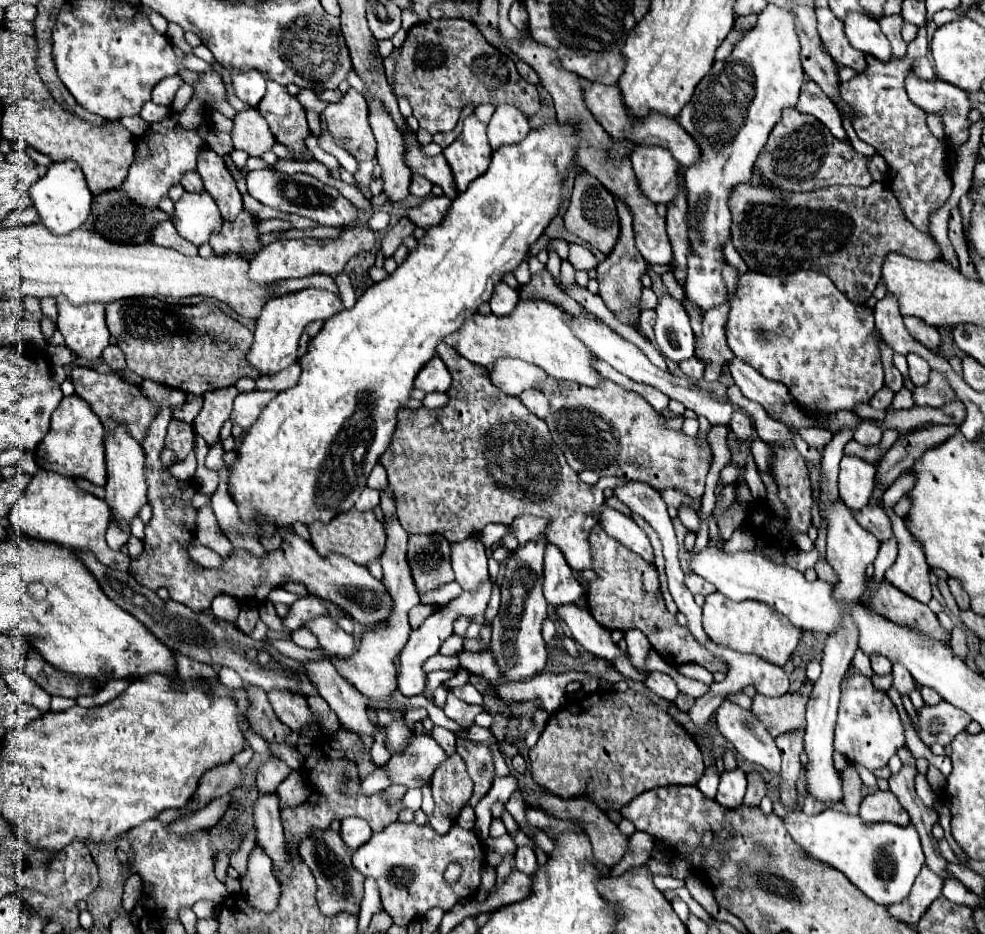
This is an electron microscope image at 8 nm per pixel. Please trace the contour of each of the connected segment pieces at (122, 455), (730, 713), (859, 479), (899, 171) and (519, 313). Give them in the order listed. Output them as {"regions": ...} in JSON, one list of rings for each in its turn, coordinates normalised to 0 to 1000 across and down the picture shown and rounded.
{"regions":[[[[119,457],[117,464],[107,466],[107,489],[109,489],[109,541],[123,566],[133,564],[133,558],[149,541],[149,515],[147,515],[147,485],[143,476],[129,466],[127,457]]],[[[734,751],[726,761],[726,770],[732,787],[742,793],[758,815],[764,815],[783,828],[791,828],[793,806],[789,804],[787,791],[777,783],[777,776],[764,766],[764,761]]],[[[856,487],[852,506],[852,530],[860,543],[874,545],[882,539],[884,526],[888,521],[888,498],[870,489]]],[[[935,29],[931,40],[923,46],[921,59],[917,63],[907,61],[903,67],[894,67],[892,63],[886,63],[886,59],[880,59],[880,76],[868,80],[862,87],[856,87],[852,93],[856,108],[868,119],[868,123],[864,125],[868,142],[874,151],[886,155],[890,164],[901,172],[903,190],[907,194],[903,196],[905,204],[911,204],[911,213],[921,234],[939,249],[943,241],[943,230],[959,219],[968,202],[961,183],[959,151],[951,149],[943,140],[939,132],[939,119],[931,115],[919,97],[919,82],[925,76],[927,65],[939,61],[941,55],[943,46],[939,29]]],[[[527,322],[525,329],[513,337],[486,337],[482,335],[472,344],[468,354],[462,354],[460,359],[452,361],[450,365],[464,374],[472,384],[490,391],[494,395],[501,393],[501,389],[509,382],[519,382],[519,384],[531,384],[537,387],[551,397],[555,397],[563,406],[574,406],[574,408],[586,408],[590,412],[606,414],[610,412],[612,404],[604,395],[602,378],[582,359],[580,352],[580,337],[555,322]]]]}

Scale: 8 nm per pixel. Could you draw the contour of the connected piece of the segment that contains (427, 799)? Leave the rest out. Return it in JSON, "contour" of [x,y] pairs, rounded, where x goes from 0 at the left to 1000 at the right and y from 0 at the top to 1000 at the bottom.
{"contour":[[[437,837],[432,838],[429,840],[427,844],[429,855],[428,855],[428,862],[427,862],[427,867],[436,874],[441,866],[441,855],[439,853],[439,847],[438,847],[438,842]]]}

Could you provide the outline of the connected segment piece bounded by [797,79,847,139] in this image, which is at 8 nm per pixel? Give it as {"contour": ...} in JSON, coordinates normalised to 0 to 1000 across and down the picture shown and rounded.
{"contour":[[[819,85],[813,93],[813,104],[811,104],[811,110],[809,110],[809,119],[829,125],[836,134],[842,136],[842,140],[850,149],[860,149],[848,110],[823,85]]]}

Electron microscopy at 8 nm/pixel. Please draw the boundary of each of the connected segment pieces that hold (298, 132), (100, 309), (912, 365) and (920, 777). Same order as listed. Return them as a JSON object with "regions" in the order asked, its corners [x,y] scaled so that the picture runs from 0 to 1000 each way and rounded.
{"regions":[[[[271,87],[271,102],[265,106],[261,117],[271,127],[279,149],[291,155],[299,164],[302,172],[312,170],[306,164],[310,162],[310,147],[314,145],[314,136],[310,117],[302,104],[293,102],[287,91]]],[[[60,316],[58,333],[58,352],[64,357],[68,372],[88,387],[101,384],[113,361],[107,346],[107,327],[72,327],[66,316]]],[[[925,378],[925,380],[921,382],[921,389],[923,389],[925,408],[927,408],[929,412],[939,412],[941,406],[943,406],[943,397],[945,397],[943,389],[941,389],[937,382],[929,380],[929,378]]],[[[932,828],[929,832],[929,847],[932,853],[938,859],[942,864],[946,864],[948,861],[949,852],[947,846],[945,845],[940,830]]]]}

